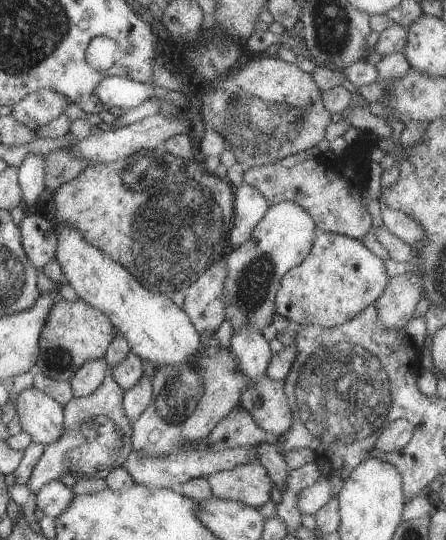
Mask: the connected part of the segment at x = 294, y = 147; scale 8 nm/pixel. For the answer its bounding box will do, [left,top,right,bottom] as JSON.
[201,55,331,169]

